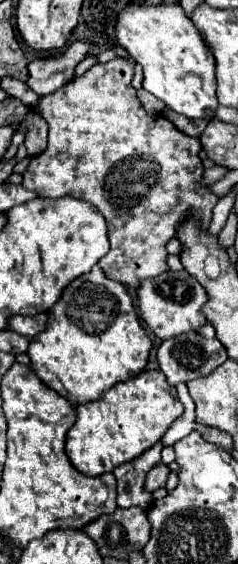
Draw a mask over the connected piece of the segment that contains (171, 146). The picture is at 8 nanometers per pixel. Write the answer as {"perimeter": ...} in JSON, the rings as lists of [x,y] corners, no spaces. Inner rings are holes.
{"perimeter":[[[116,57],[108,63],[90,67],[82,77],[64,85],[64,89],[42,97],[38,107],[48,123],[48,147],[44,153],[32,157],[24,171],[22,185],[40,197],[58,199],[70,195],[92,203],[106,219],[110,239],[110,251],[100,259],[100,269],[108,279],[136,289],[138,281],[168,271],[166,243],[176,235],[176,227],[188,213],[194,213],[202,223],[202,229],[208,229],[212,207],[218,197],[200,185],[204,171],[198,157],[202,149],[200,139],[178,131],[164,115],[146,113],[136,97],[136,89],[130,85],[132,77],[134,65],[128,59]]]}

